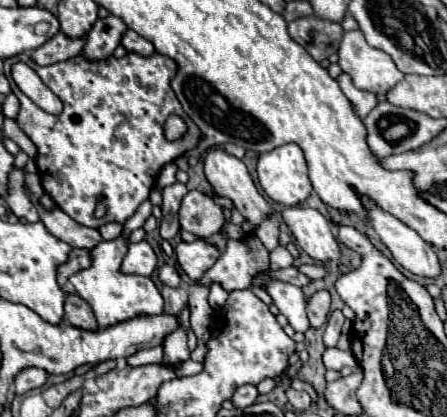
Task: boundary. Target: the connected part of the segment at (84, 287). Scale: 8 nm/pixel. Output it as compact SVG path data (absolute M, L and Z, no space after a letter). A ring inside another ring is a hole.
M143 201L139 205L139 209L135 211L135 215L125 223L125 231L119 239L113 241L101 241L93 251L93 265L85 271L79 271L75 275L69 277L71 285L75 287L75 293L87 301L95 313L95 319L99 323L99 327L111 327L115 323L133 319L133 317L143 317L143 315L161 315L163 313L163 299L159 289L155 287L155 283L149 277L143 275L123 275L119 271L121 267L121 259L127 253L127 237L133 229L143 227L145 219L151 215L151 201Z

